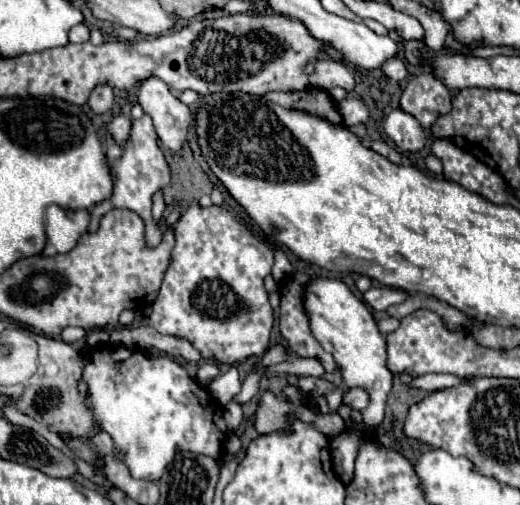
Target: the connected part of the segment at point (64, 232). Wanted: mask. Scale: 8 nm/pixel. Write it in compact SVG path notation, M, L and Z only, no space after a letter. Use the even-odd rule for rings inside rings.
M48 206L46 210L46 236L48 246L44 248L44 256L56 256L62 252L70 252L80 236L86 232L90 222L88 210L64 210L60 206Z

